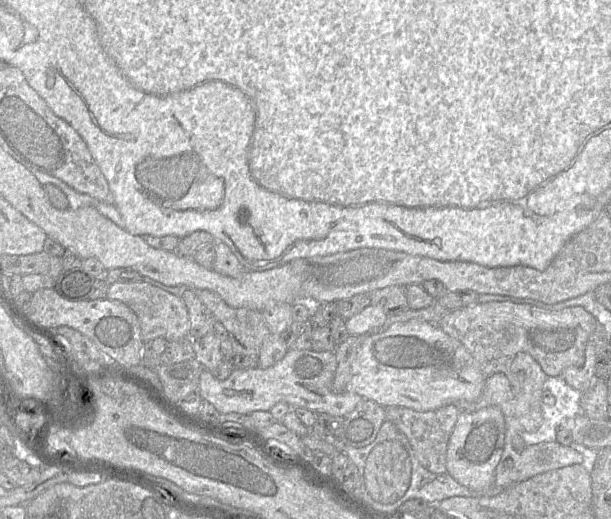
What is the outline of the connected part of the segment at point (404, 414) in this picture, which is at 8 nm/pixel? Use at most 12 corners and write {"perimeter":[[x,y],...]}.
{"perimeter":[[447,405],[427,412],[386,408],[421,465],[447,472],[458,416]]}

